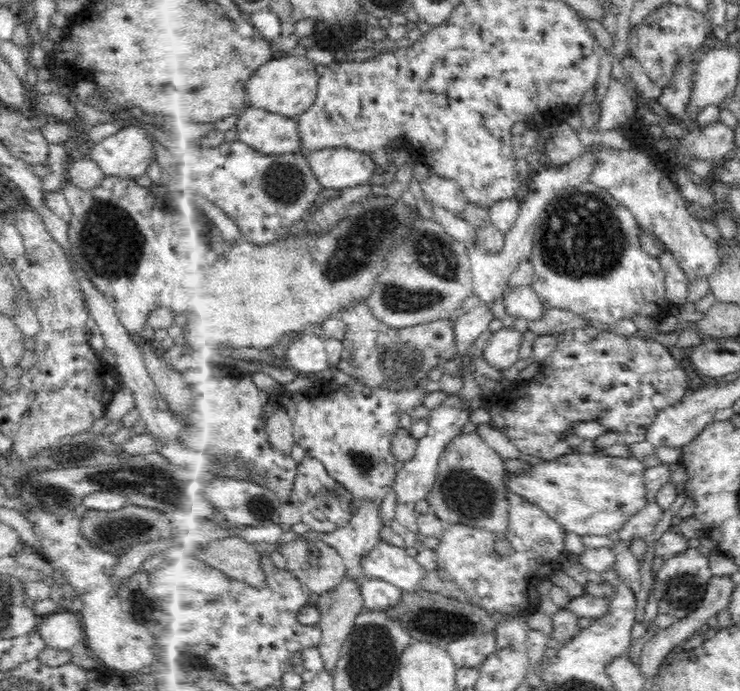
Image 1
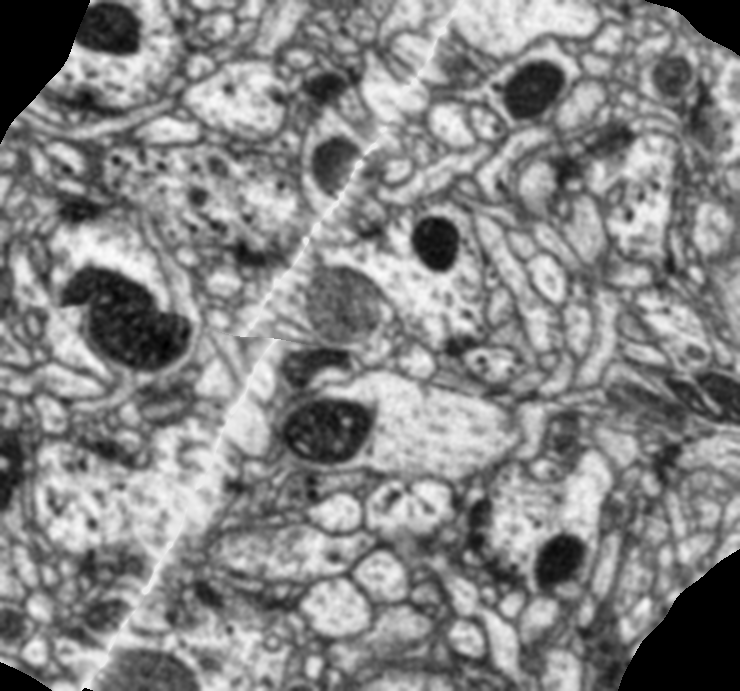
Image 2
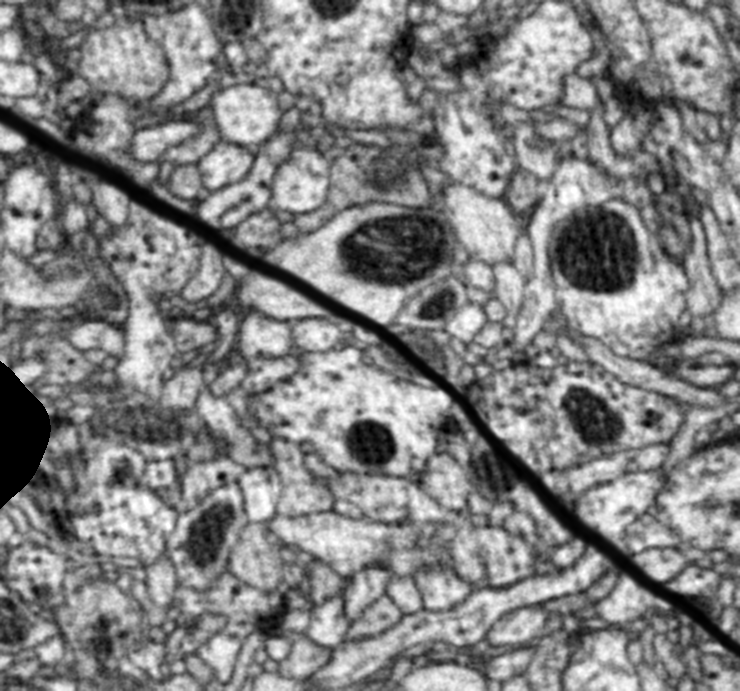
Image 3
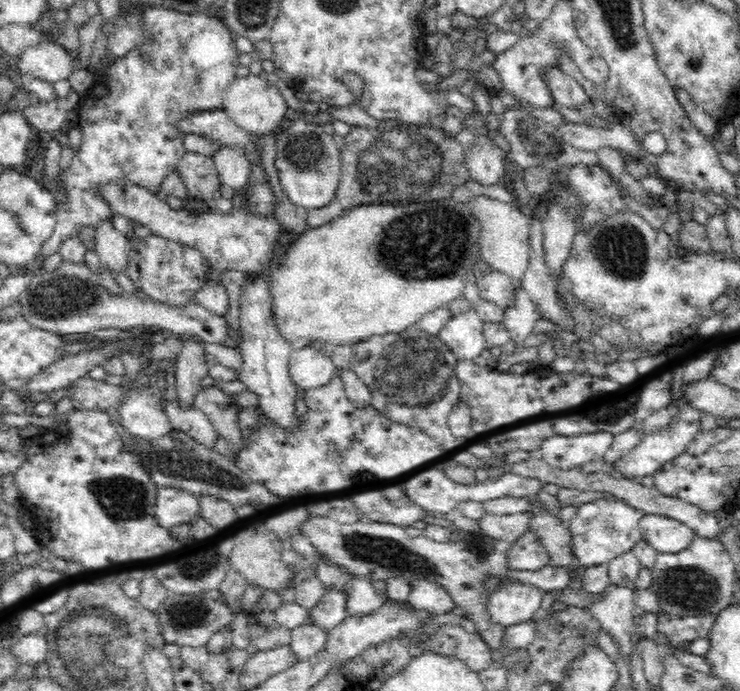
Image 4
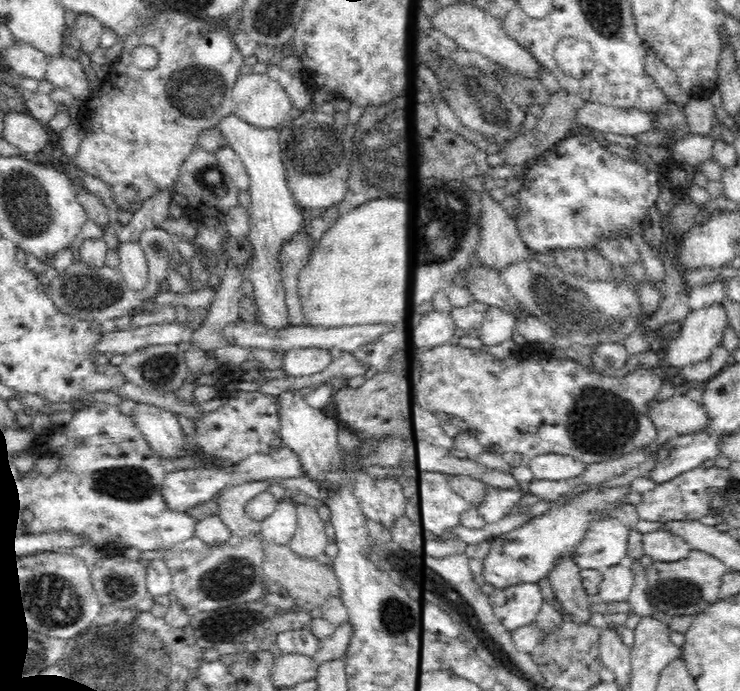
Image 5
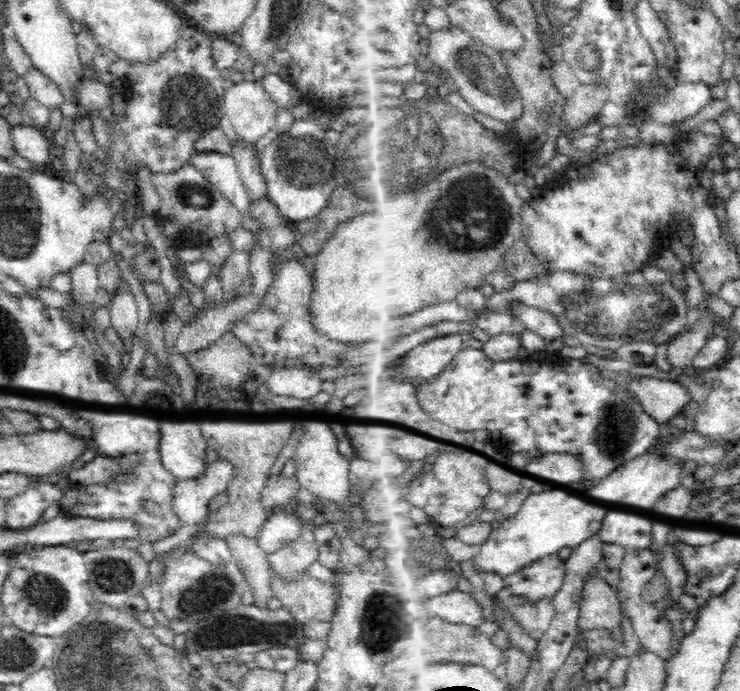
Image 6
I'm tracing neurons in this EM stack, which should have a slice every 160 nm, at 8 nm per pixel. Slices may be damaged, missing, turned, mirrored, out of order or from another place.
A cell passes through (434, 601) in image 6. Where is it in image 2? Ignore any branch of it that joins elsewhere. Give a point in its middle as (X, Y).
(449, 122)

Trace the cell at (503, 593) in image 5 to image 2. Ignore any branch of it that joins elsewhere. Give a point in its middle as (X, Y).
(412, 49)

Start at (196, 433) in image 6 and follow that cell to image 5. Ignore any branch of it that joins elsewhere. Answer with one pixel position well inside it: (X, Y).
(161, 429)

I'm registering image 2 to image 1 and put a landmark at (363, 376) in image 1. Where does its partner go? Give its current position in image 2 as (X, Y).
(381, 313)

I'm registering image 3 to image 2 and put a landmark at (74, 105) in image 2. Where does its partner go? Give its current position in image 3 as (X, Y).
(725, 426)

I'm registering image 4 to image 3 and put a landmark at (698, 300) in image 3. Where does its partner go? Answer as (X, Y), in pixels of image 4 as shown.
(718, 302)

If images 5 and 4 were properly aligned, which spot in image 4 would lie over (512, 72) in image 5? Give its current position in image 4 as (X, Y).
(537, 84)

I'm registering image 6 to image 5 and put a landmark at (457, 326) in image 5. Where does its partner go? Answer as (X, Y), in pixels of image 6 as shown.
(474, 330)

